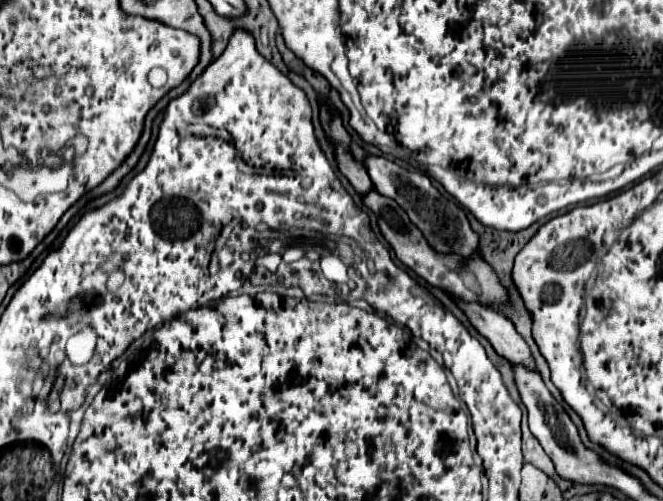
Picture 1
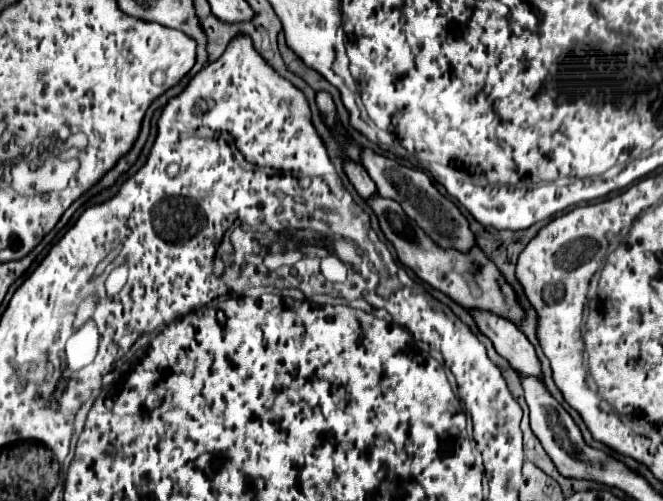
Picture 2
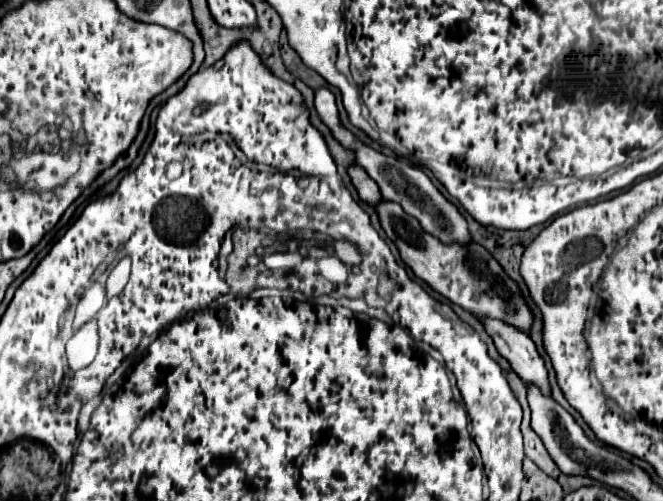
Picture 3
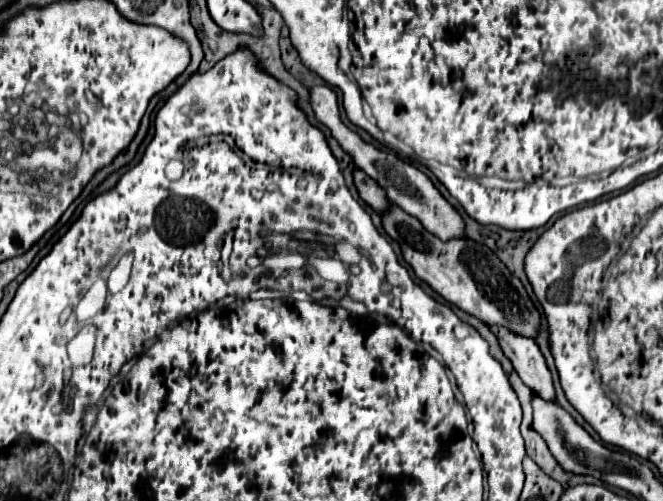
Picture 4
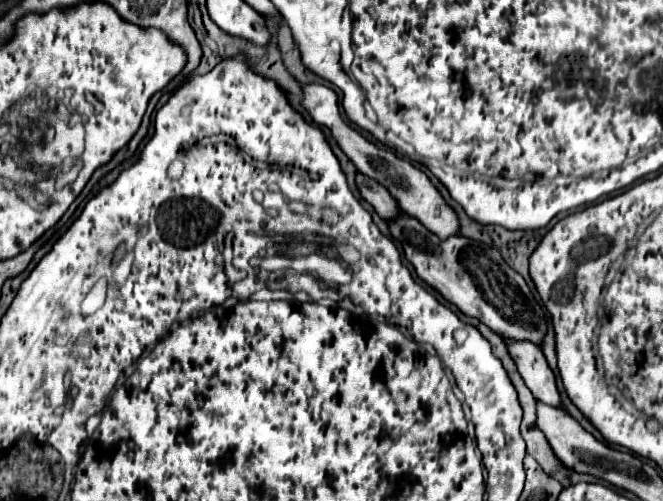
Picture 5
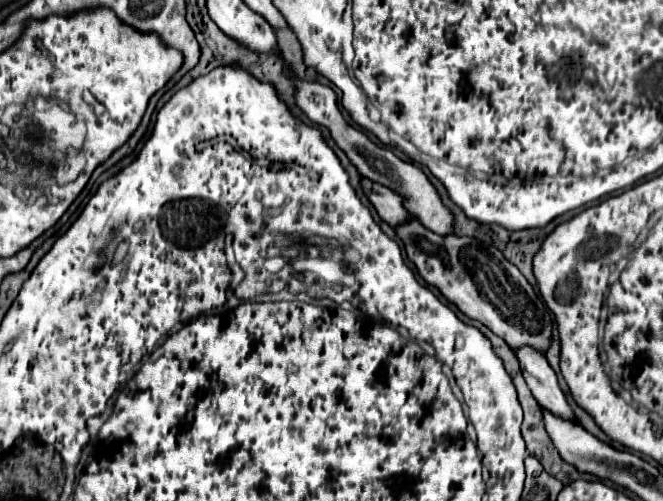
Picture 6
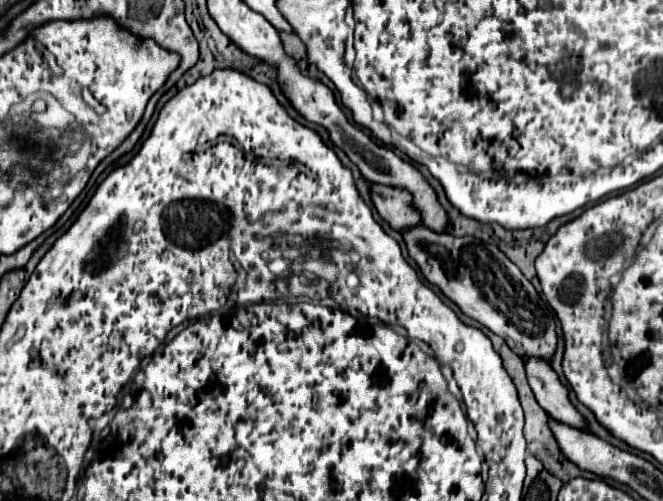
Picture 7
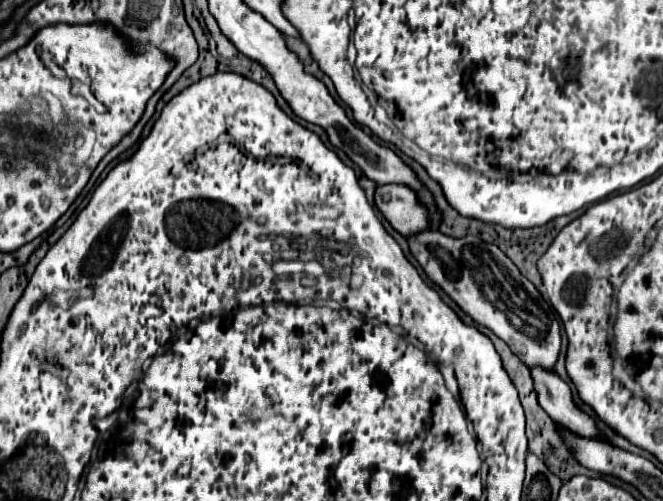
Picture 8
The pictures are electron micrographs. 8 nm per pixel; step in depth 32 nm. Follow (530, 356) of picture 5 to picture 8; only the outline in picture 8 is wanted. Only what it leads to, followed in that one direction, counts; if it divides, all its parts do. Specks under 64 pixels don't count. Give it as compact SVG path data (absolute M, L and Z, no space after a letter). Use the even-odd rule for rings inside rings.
M530 368L530 376L536 388L536 396L540 406L548 412L548 416L572 432L586 438L600 438L594 426L594 420L586 416L574 402L570 394L570 386L558 378L556 372Z

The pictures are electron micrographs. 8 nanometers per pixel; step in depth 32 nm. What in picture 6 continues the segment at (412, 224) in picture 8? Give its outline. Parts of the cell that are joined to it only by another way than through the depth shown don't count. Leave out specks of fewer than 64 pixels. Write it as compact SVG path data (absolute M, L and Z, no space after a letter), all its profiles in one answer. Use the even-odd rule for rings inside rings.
M360 178L360 184L362 184L362 190L364 190L366 198L376 208L378 216L384 222L394 226L394 224L400 224L404 220L412 220L412 216L402 206L402 198L398 194L390 192L390 188L386 188L386 186L378 184L378 182L372 182L368 178Z

